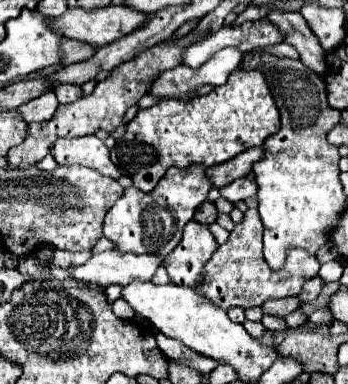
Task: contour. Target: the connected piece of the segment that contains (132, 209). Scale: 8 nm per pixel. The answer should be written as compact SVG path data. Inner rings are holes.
M192 164L190 168L168 168L152 192L142 192L134 186L126 188L104 220L104 236L114 240L116 250L134 254L170 254L182 240L184 226L192 220L198 204L202 204L212 188L206 168Z

